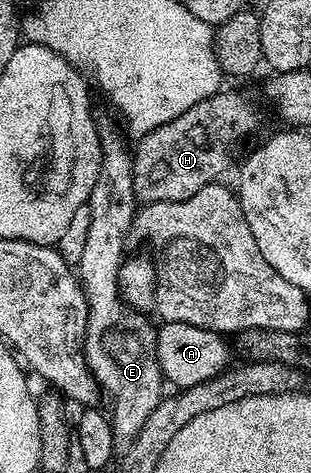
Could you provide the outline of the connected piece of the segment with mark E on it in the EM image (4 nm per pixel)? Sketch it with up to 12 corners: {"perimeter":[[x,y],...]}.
{"perimeter":[[103,130],[76,274],[82,354],[129,445],[164,398],[155,324],[118,296],[134,160]]}

